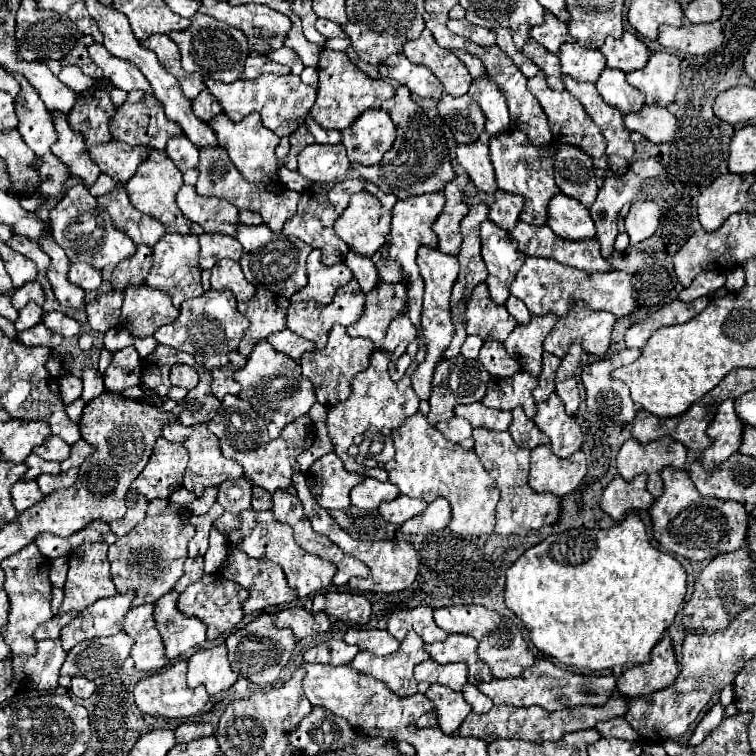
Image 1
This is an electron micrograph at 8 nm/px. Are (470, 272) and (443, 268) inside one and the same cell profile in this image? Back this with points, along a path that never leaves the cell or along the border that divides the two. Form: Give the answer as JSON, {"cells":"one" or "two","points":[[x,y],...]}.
{"cells":"two","points":[[447,349],[455,334],[450,302],[452,288],[460,271],[460,263],[457,256]]}

